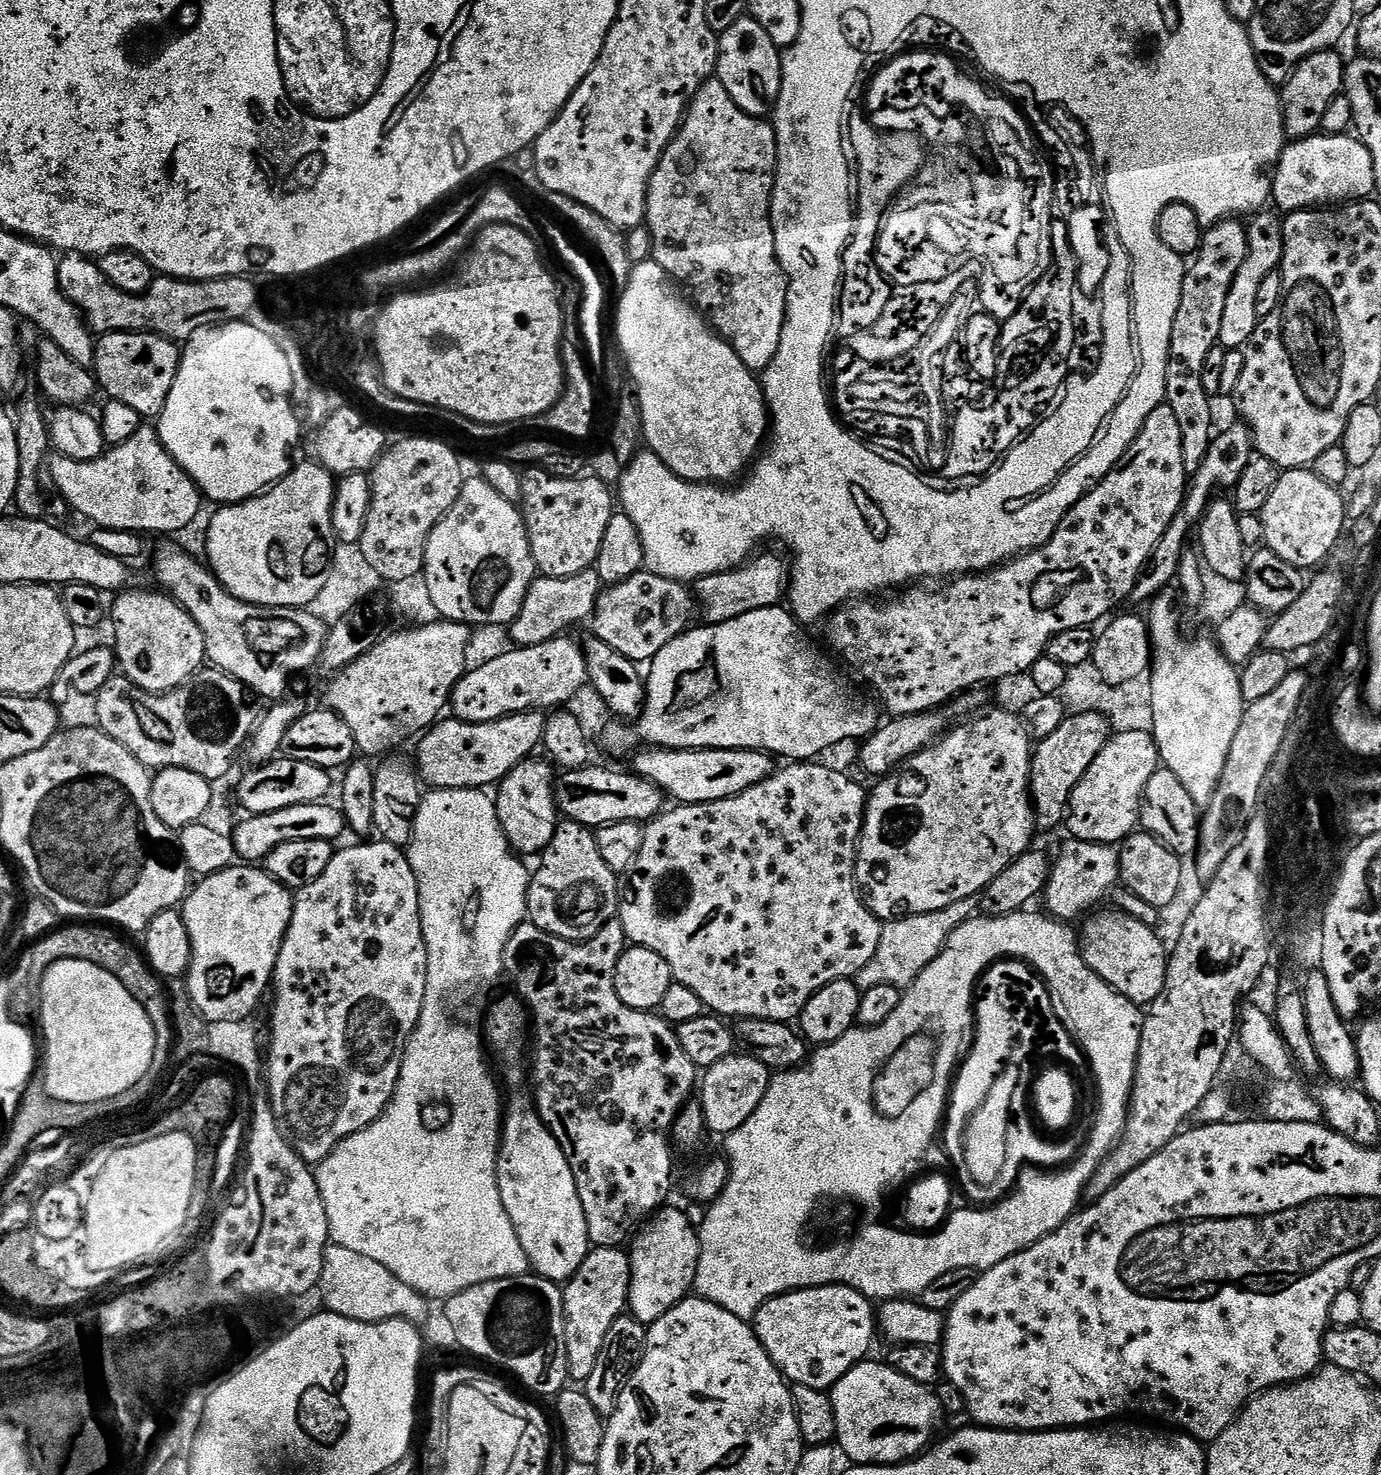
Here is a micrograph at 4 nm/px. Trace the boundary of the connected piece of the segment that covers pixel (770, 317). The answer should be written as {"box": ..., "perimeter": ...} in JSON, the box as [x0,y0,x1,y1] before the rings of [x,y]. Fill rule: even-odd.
{"box":[646,78,788,374],"perimeter":[[[719,78],[707,80],[701,86],[700,92],[689,105],[689,109],[680,125],[680,131],[676,133],[676,139],[668,145],[664,151],[664,157],[660,159],[660,164],[656,167],[652,180],[648,183],[648,214],[646,217],[646,227],[652,236],[651,257],[656,261],[662,270],[668,272],[669,277],[677,285],[688,287],[687,295],[691,303],[702,313],[705,321],[723,339],[728,341],[742,358],[742,362],[754,374],[762,374],[774,362],[774,356],[778,354],[778,346],[782,342],[782,332],[784,330],[784,319],[788,309],[788,276],[784,272],[783,265],[780,264],[779,254],[776,253],[776,231],[772,228],[772,187],[776,185],[778,175],[778,141],[776,129],[767,119],[746,114],[730,98],[726,86]]]}

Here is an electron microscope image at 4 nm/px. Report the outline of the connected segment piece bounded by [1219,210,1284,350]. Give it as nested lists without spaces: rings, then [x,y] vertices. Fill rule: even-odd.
[[[1261,211],[1251,217],[1252,224],[1247,225],[1248,249],[1246,262],[1238,270],[1238,278],[1234,278],[1234,286],[1230,286],[1230,294],[1226,294],[1226,311],[1222,314],[1222,334],[1219,347],[1225,350],[1240,350],[1254,334],[1257,324],[1262,319],[1262,293],[1264,283],[1272,271],[1279,269],[1284,262],[1284,220],[1275,211]]]

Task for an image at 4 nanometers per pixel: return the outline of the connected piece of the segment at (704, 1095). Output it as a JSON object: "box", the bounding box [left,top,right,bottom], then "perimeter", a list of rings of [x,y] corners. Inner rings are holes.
{"box":[698,1054,770,1134],"perimeter":[[[733,1054],[710,1065],[703,1073],[698,1088],[698,1103],[704,1112],[704,1122],[709,1133],[727,1134],[738,1130],[758,1110],[762,1098],[768,1089],[770,1069],[759,1060],[756,1054],[740,1056]]]}

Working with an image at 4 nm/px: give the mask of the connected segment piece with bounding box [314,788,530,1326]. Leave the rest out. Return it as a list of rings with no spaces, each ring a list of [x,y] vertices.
[[[437,788],[429,793],[429,796],[427,793],[420,801],[420,809],[412,831],[412,841],[406,846],[408,861],[414,870],[420,891],[422,934],[428,951],[428,981],[424,995],[424,1009],[420,1020],[416,1023],[416,1029],[412,1031],[412,1036],[408,1039],[400,1067],[400,1077],[388,1109],[370,1126],[358,1130],[353,1136],[347,1136],[321,1164],[315,1165],[314,1168],[318,1190],[322,1194],[322,1202],[326,1206],[326,1214],[330,1222],[332,1243],[328,1251],[324,1253],[324,1269],[318,1285],[318,1292],[324,1295],[323,1307],[342,1318],[350,1318],[367,1324],[383,1320],[408,1320],[411,1324],[420,1326],[428,1316],[428,1300],[424,1296],[446,1302],[451,1296],[462,1294],[462,1290],[470,1290],[482,1282],[494,1282],[501,1276],[526,1276],[530,1272],[522,1246],[516,1243],[516,1227],[508,1220],[506,1206],[502,1206],[502,1194],[496,1173],[496,1167],[500,1161],[506,1100],[505,1097],[500,1097],[500,1084],[496,1081],[491,1066],[488,1065],[489,1053],[486,1051],[486,1040],[481,1029],[479,1032],[468,1024],[456,1024],[455,1018],[448,1013],[455,1004],[482,995],[487,988],[492,988],[499,982],[500,976],[505,975],[506,942],[510,942],[510,934],[514,934],[519,924],[525,923],[528,915],[530,868],[527,868],[524,865],[527,863],[512,851],[510,842],[498,822],[495,799],[487,791],[479,788]]]

